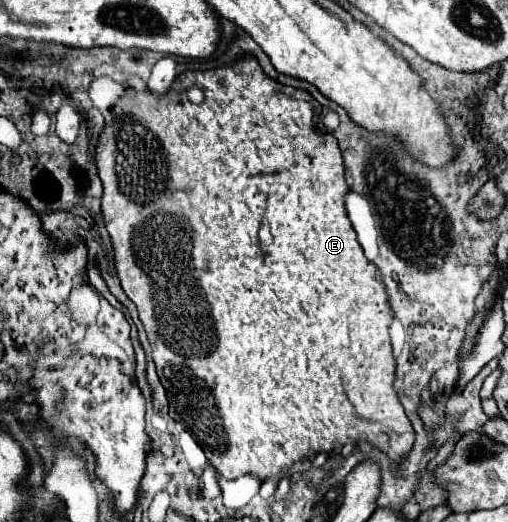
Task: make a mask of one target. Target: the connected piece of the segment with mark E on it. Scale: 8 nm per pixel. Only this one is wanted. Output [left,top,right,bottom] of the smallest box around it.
[95,55,415,481]

